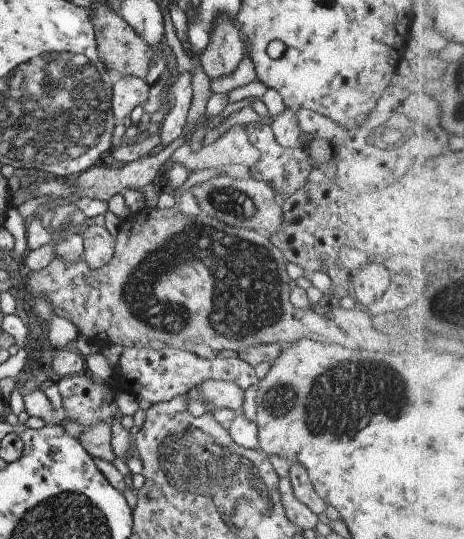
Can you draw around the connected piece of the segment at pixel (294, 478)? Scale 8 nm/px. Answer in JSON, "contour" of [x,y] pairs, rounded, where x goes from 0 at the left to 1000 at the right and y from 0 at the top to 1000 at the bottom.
{"contour":[[[627,859],[616,885],[623,889],[631,918],[640,929],[664,941],[679,955],[696,952],[705,933],[679,915],[653,863]]]}

